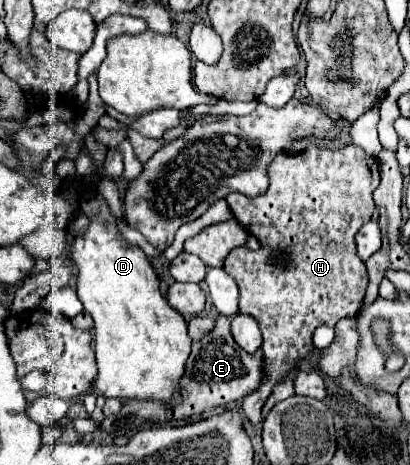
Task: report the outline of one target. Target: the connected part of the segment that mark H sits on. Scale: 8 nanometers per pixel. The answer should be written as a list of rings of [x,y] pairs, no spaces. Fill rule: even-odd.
[[[348,145],[340,151],[326,151],[324,147],[310,147],[298,155],[276,155],[268,165],[270,187],[264,195],[246,197],[240,193],[228,195],[226,201],[238,219],[238,223],[256,239],[262,241],[262,249],[250,251],[246,247],[230,251],[224,263],[224,271],[234,277],[240,289],[240,313],[250,315],[258,321],[262,331],[262,351],[266,357],[266,383],[248,395],[242,403],[242,409],[252,423],[254,429],[262,423],[262,407],[272,391],[272,387],[298,363],[312,353],[312,333],[320,325],[334,327],[344,317],[354,317],[362,307],[368,273],[365,263],[356,255],[354,237],[358,229],[370,221],[374,213],[372,193],[380,183],[380,171],[376,157],[368,157],[360,147]],[[272,249],[280,249],[288,253],[292,259],[286,267],[268,263],[268,255]]]

